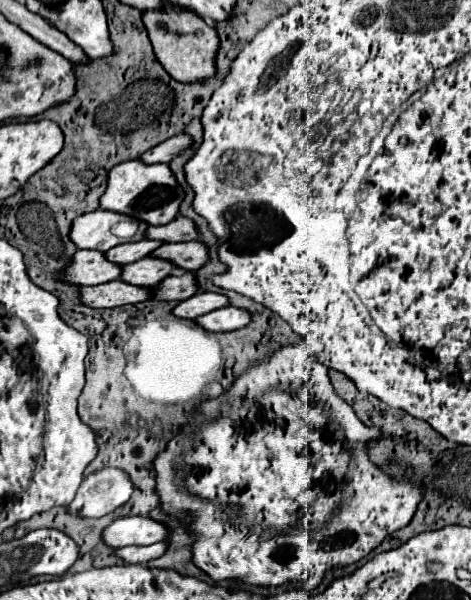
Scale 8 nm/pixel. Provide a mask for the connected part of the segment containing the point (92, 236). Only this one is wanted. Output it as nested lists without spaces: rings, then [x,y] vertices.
[[[93,210],[87,212],[83,216],[77,216],[71,222],[71,230],[69,230],[69,238],[77,248],[83,250],[99,250],[106,252],[107,250],[123,244],[123,238],[113,236],[109,230],[113,224],[127,220],[127,216],[121,216],[117,212],[105,212],[105,210]]]

